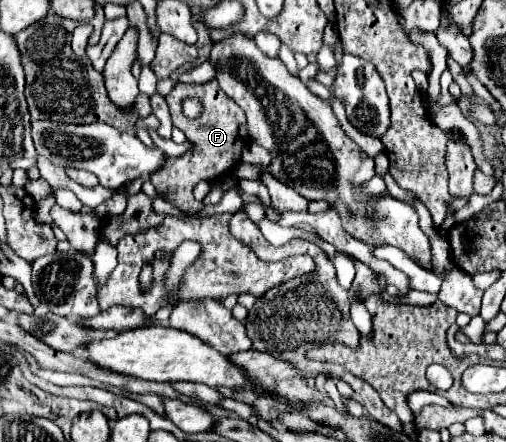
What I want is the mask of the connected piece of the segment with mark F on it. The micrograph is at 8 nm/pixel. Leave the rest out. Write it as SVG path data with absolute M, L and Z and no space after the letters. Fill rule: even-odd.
M210 80L200 86L176 84L172 88L172 92L166 96L166 102L168 102L170 114L172 114L172 124L186 134L186 138L194 144L194 148L180 158L168 158L168 162L156 174L150 176L150 182L154 184L154 188L162 200L170 202L186 216L198 214L204 208L200 202L192 200L192 188L200 180L216 180L216 178L226 176L228 170L232 170L236 166L236 162L240 160L240 154L246 146L246 136L240 134L240 138L238 138L238 114L240 114L240 124L244 122L244 114L238 110L230 110L230 108L236 108L236 102L218 100L218 98L226 98L226 94L220 90L220 84L216 80ZM194 88L214 88L214 92L200 94L204 98L208 96L214 100L202 102L202 112L198 118L186 118L182 112L182 102L184 102L184 98L194 98Z

